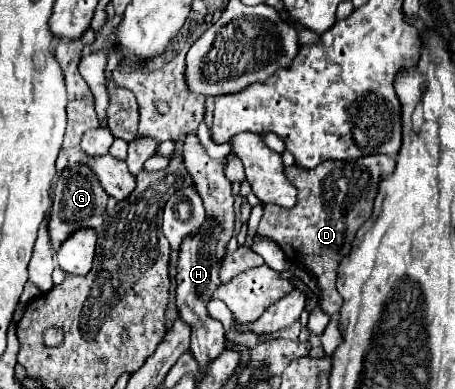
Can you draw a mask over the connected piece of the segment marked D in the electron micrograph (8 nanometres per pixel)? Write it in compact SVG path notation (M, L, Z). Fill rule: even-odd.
M367 155L351 161L325 161L315 169L303 169L299 165L285 167L285 177L297 187L297 205L285 209L269 203L263 209L259 223L259 237L275 241L293 265L307 267L321 289L319 307L337 317L343 299L335 287L339 261L351 251L353 239L361 225L371 219L375 197L379 193L381 179L395 171L395 159L389 155Z

